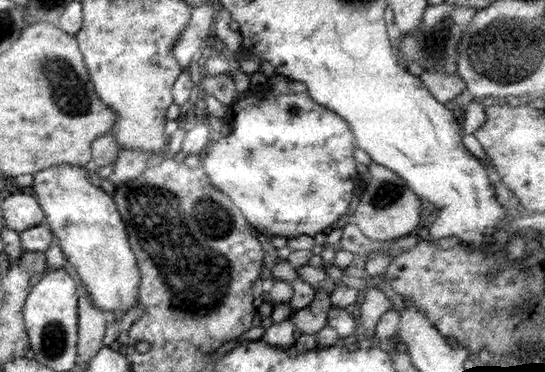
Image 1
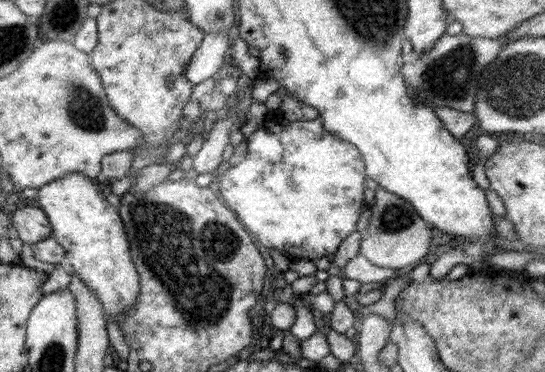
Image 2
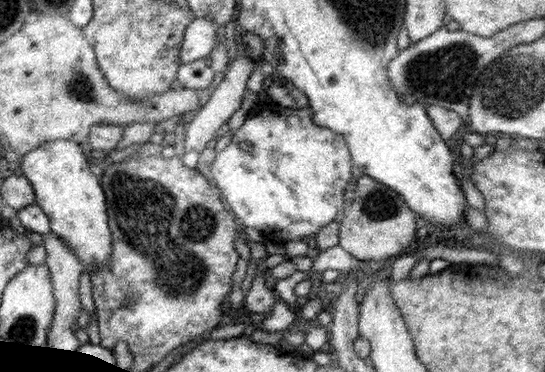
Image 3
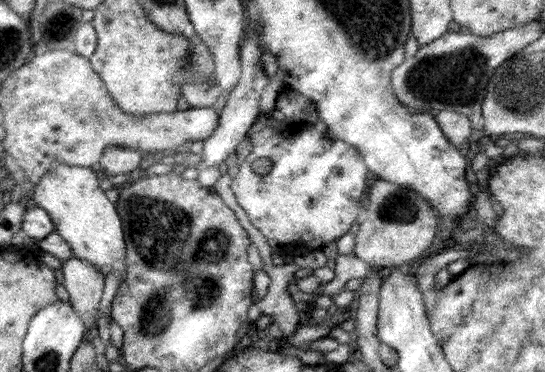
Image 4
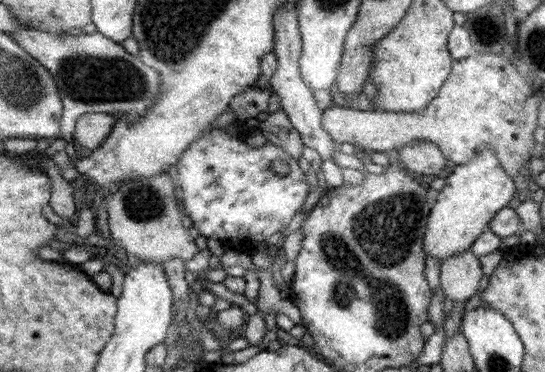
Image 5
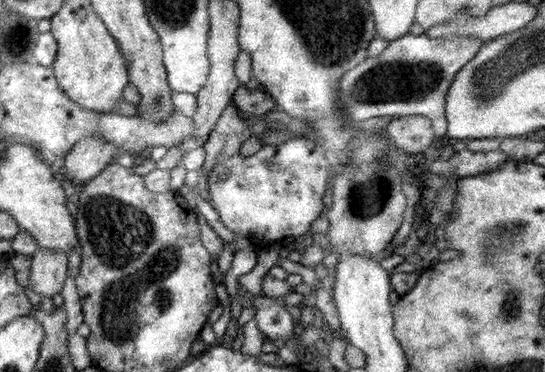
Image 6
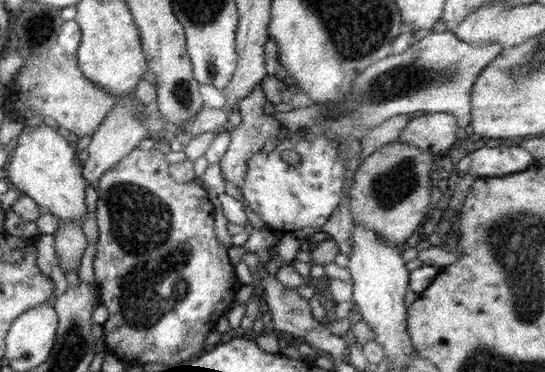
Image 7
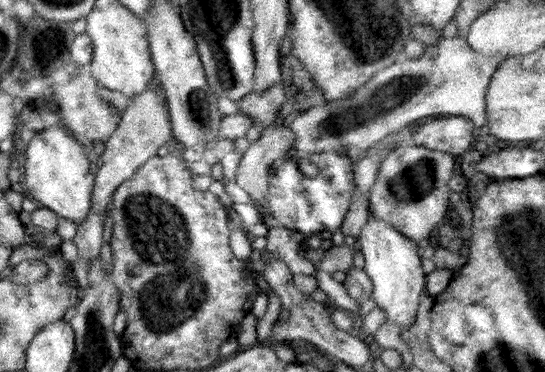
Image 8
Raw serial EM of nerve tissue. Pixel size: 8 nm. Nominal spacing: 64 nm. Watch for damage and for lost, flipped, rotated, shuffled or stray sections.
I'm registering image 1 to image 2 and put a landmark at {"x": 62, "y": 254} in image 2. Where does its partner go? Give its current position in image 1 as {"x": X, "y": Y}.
{"x": 56, "y": 239}

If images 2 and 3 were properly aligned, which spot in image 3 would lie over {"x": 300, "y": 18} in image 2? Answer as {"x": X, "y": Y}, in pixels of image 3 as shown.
{"x": 296, "y": 5}

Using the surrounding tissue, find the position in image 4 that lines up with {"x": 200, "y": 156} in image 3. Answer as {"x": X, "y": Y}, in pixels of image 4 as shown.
{"x": 214, "y": 176}

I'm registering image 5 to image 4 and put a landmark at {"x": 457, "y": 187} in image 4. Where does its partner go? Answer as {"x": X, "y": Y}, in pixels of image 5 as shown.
{"x": 87, "y": 187}

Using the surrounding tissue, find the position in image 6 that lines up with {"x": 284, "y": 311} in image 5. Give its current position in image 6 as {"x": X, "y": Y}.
{"x": 224, "y": 313}

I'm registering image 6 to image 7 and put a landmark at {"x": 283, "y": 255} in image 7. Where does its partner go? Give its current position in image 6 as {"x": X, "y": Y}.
{"x": 263, "y": 263}

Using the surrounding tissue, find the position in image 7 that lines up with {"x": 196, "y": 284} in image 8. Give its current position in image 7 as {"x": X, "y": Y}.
{"x": 178, "y": 276}

